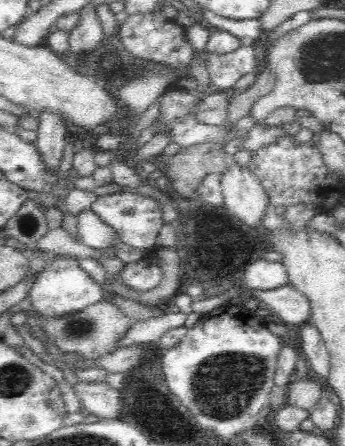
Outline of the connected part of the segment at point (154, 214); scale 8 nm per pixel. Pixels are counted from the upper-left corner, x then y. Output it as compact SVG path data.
M133 191L105 194L98 197L90 209L117 233L121 243L142 251L153 252L157 248L155 242L163 225L163 213L162 207L154 204L150 198Z

